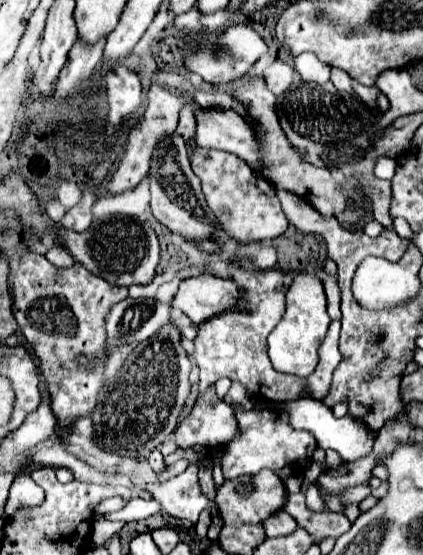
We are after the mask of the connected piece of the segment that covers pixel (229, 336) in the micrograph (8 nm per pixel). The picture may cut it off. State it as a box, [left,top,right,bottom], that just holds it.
[195,270,343,402]

